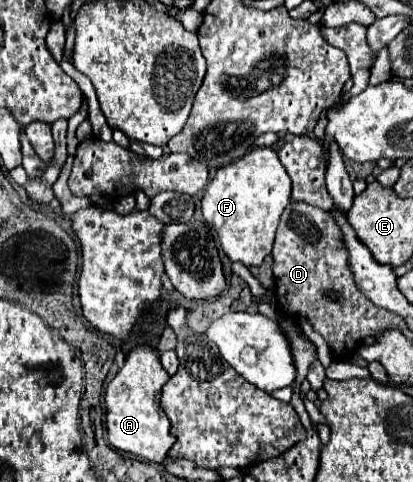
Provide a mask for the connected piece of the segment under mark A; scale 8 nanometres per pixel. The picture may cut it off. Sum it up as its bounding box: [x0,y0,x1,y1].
[104,345,176,463]

